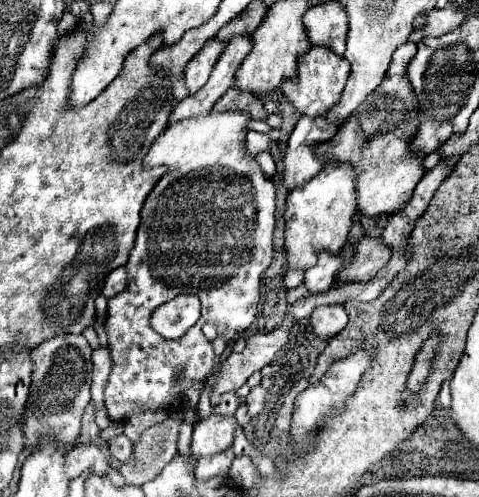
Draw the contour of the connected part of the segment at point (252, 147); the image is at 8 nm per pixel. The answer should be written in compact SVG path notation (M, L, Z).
M248 131L248 139L246 139L246 147L248 153L254 157L262 151L268 151L268 135L264 133L256 133L256 131Z

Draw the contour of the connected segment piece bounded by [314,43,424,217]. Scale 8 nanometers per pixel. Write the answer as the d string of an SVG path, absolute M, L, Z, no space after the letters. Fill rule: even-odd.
M406 43L394 51L386 77L366 97L366 101L344 121L332 141L318 143L318 159L328 163L348 163L356 169L356 201L358 211L366 217L392 215L410 201L414 187L424 177L424 155L410 151L410 141L418 127L418 111L410 109L412 85L406 75L406 67L416 55L416 45Z

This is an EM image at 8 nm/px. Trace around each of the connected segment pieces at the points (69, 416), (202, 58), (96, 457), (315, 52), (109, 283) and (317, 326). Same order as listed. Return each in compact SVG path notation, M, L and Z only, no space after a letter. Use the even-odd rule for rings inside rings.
M58 335L32 351L32 387L24 409L24 443L36 449L42 439L54 439L58 445L74 445L80 435L80 419L90 403L92 359L84 335Z
M214 37L208 41L208 45L198 55L194 55L188 61L188 65L184 69L184 83L186 83L186 89L190 95L194 95L208 81L222 49L224 49L224 43Z
M78 445L66 455L66 473L70 479L84 477L88 471L94 475L104 475L108 469L108 459L98 445Z
M312 47L308 53L298 57L298 79L286 81L282 85L282 93L298 113L318 117L330 111L340 101L348 75L350 75L350 63L344 57L336 55L328 47Z
M118 267L118 269L114 269L114 271L108 273L104 289L102 289L102 295L110 299L110 297L122 293L124 289L126 289L126 269Z
M328 305L328 307L316 307L310 315L310 327L312 333L318 339L330 339L338 335L348 323L348 315L344 311L344 305Z

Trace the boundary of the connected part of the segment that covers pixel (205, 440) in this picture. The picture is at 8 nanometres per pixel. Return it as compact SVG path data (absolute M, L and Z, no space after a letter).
M210 415L196 423L190 445L190 459L198 459L204 455L214 455L226 451L234 441L234 429L238 427L234 417Z

